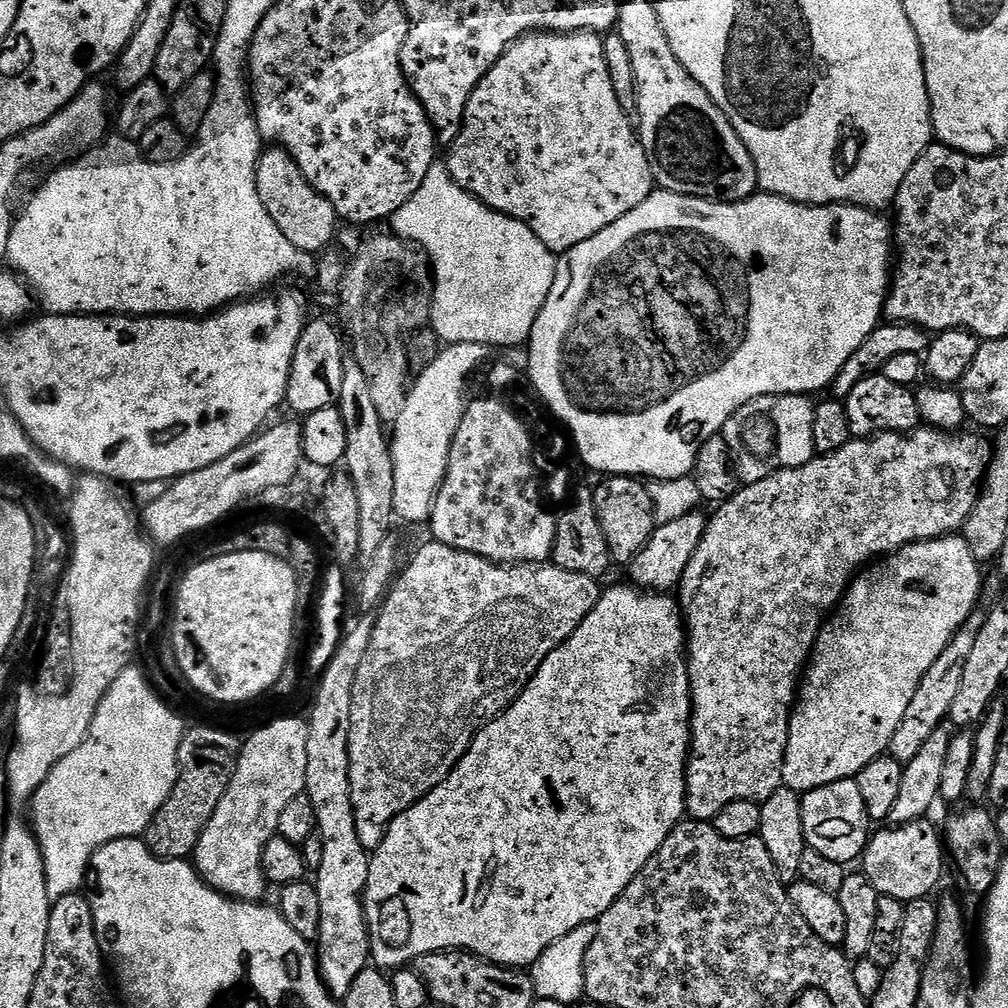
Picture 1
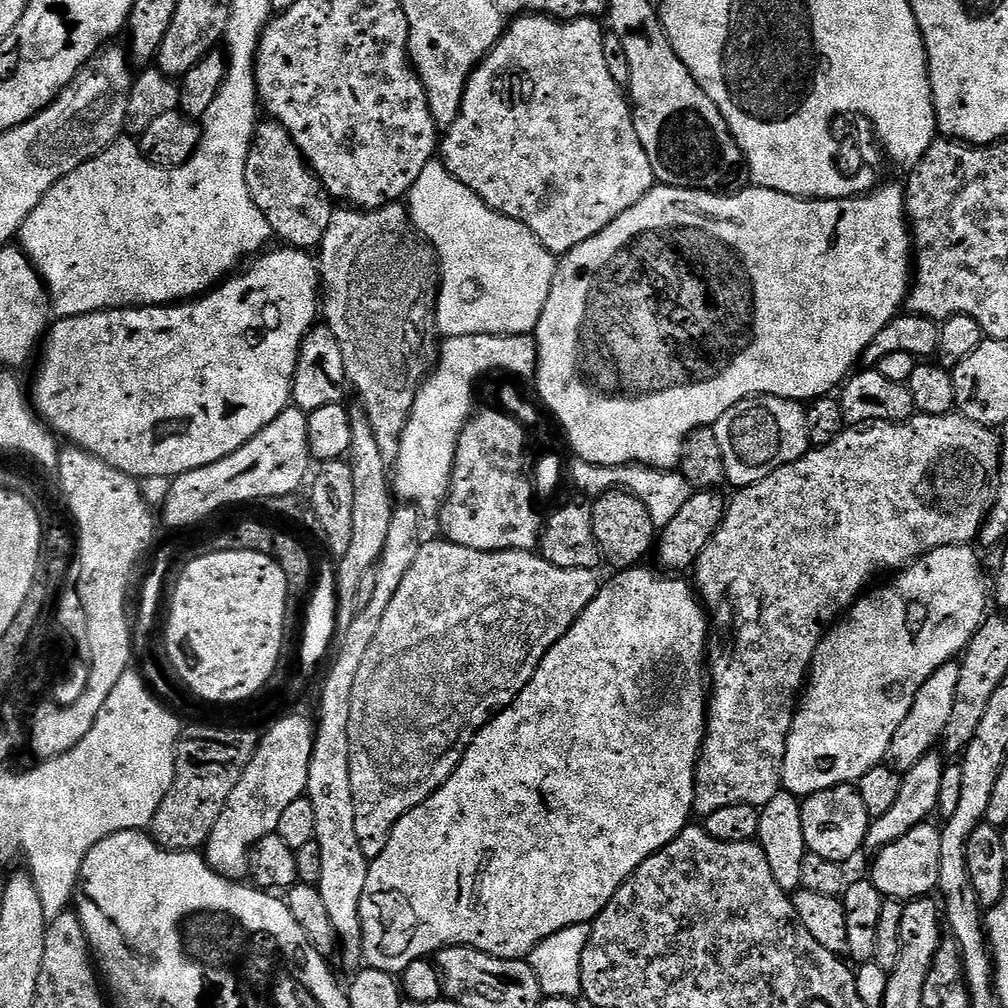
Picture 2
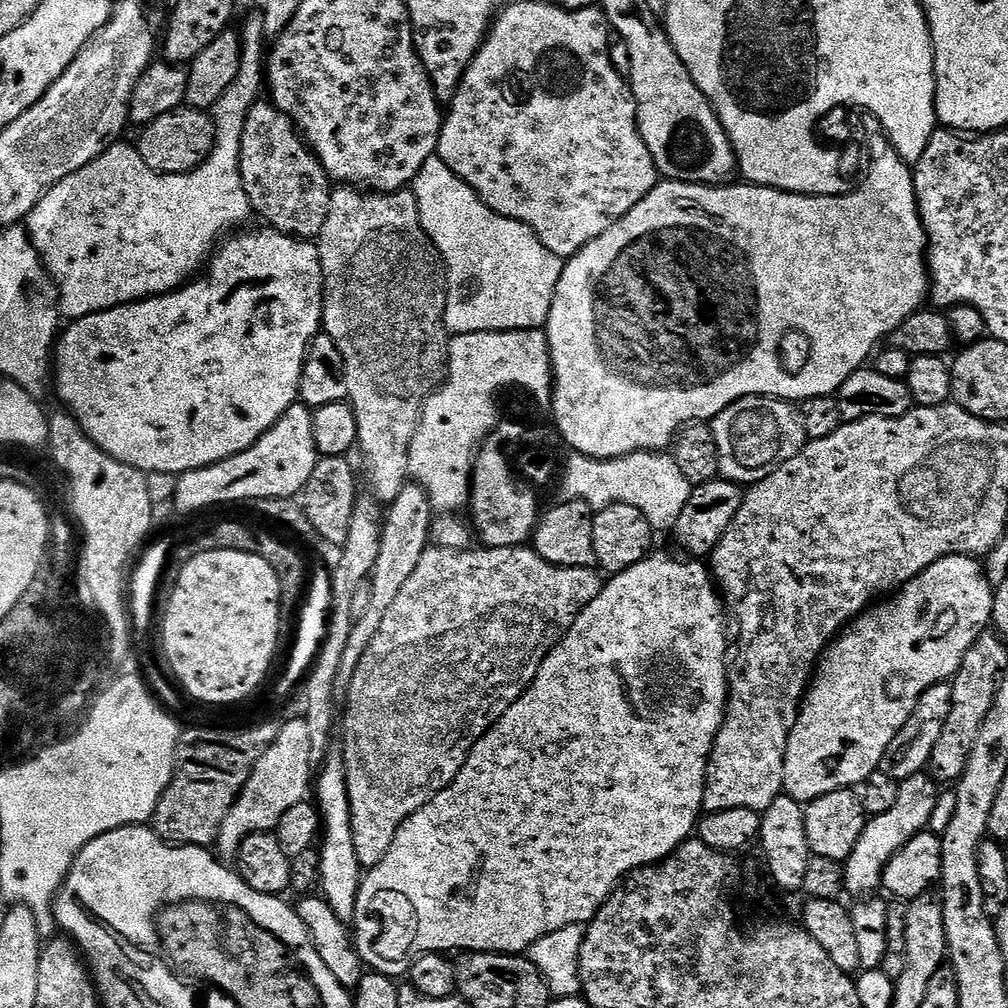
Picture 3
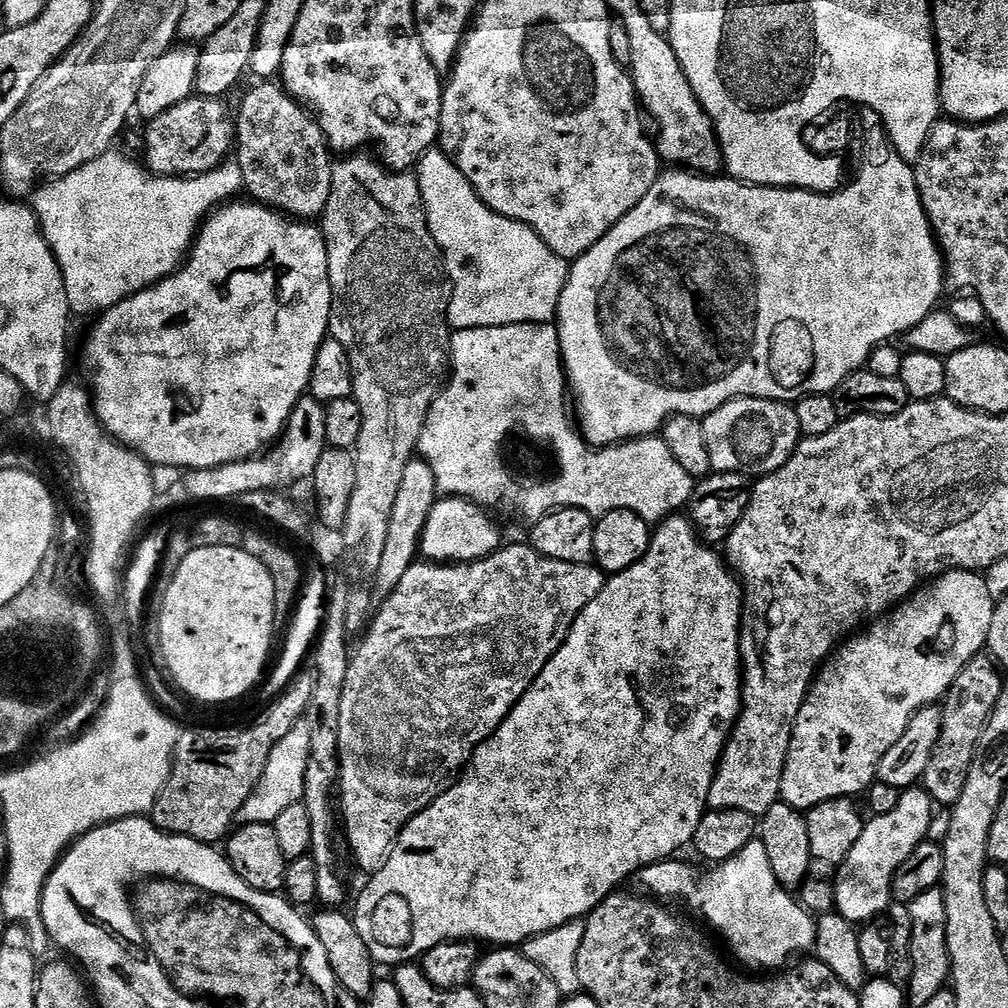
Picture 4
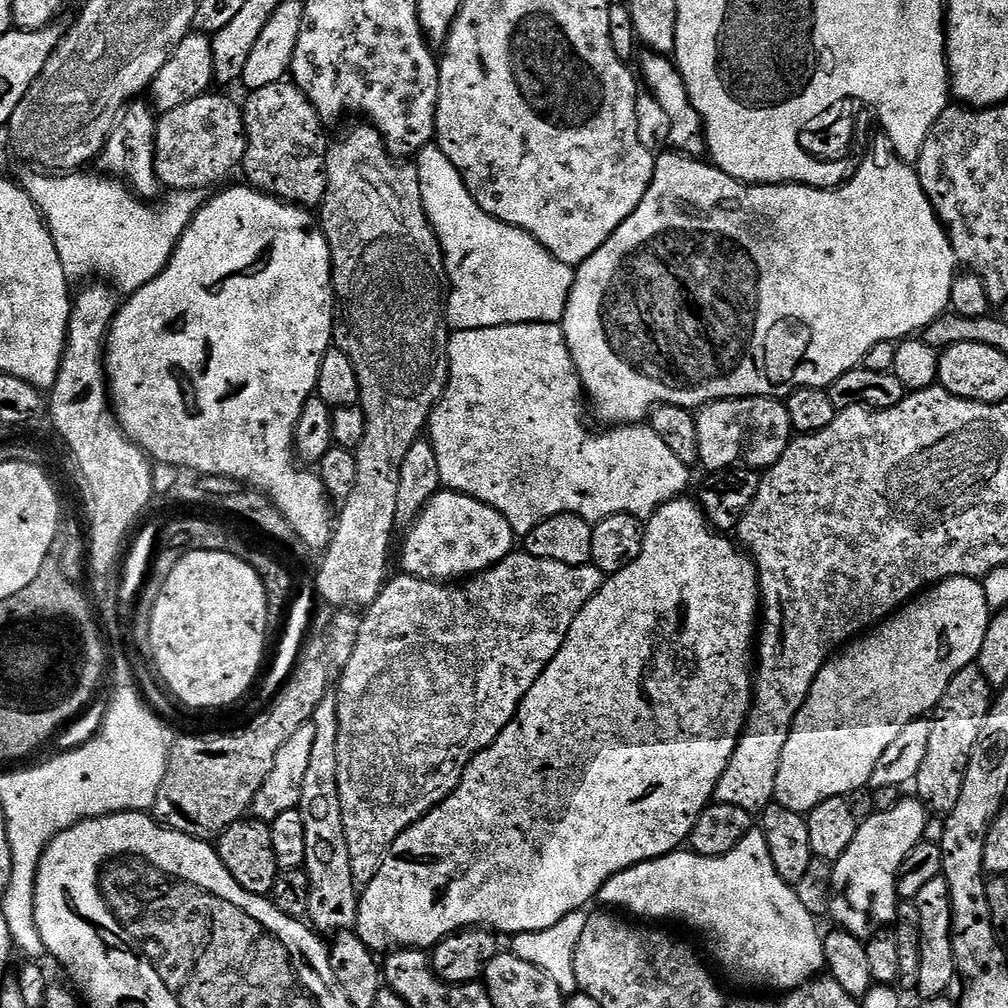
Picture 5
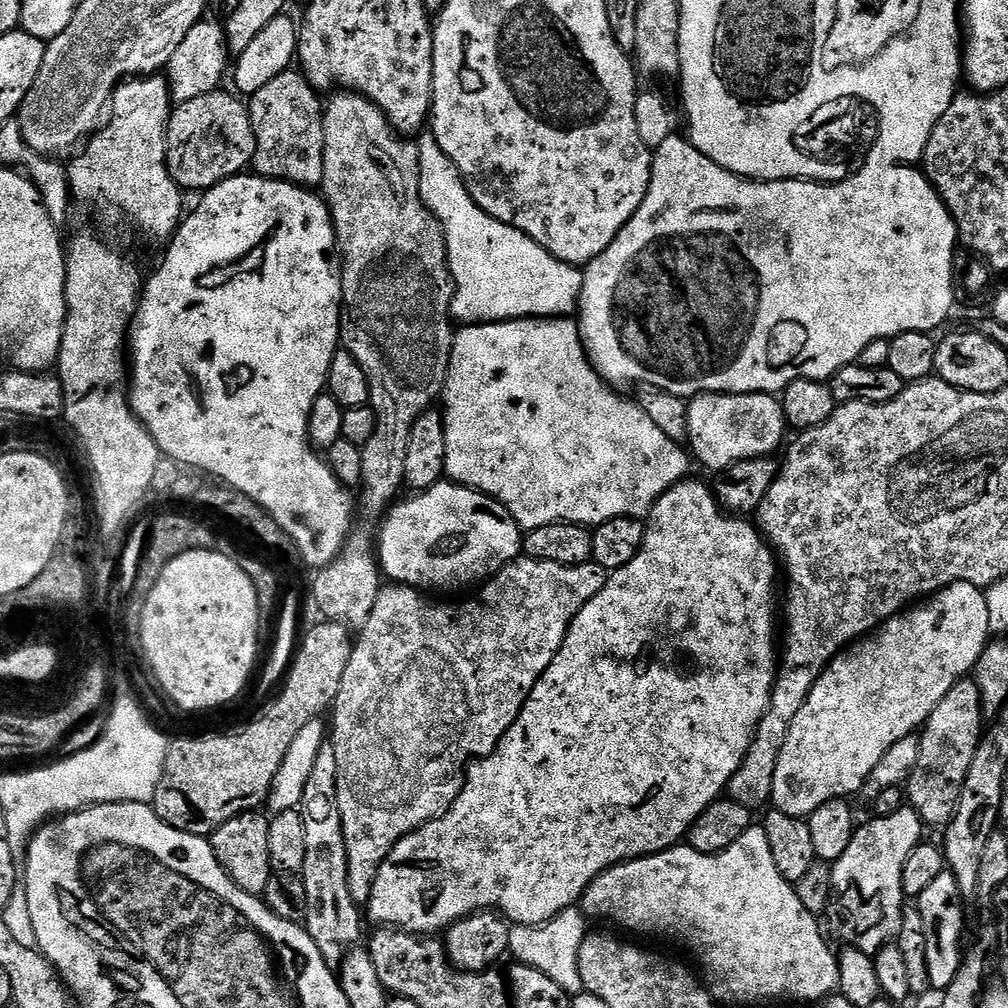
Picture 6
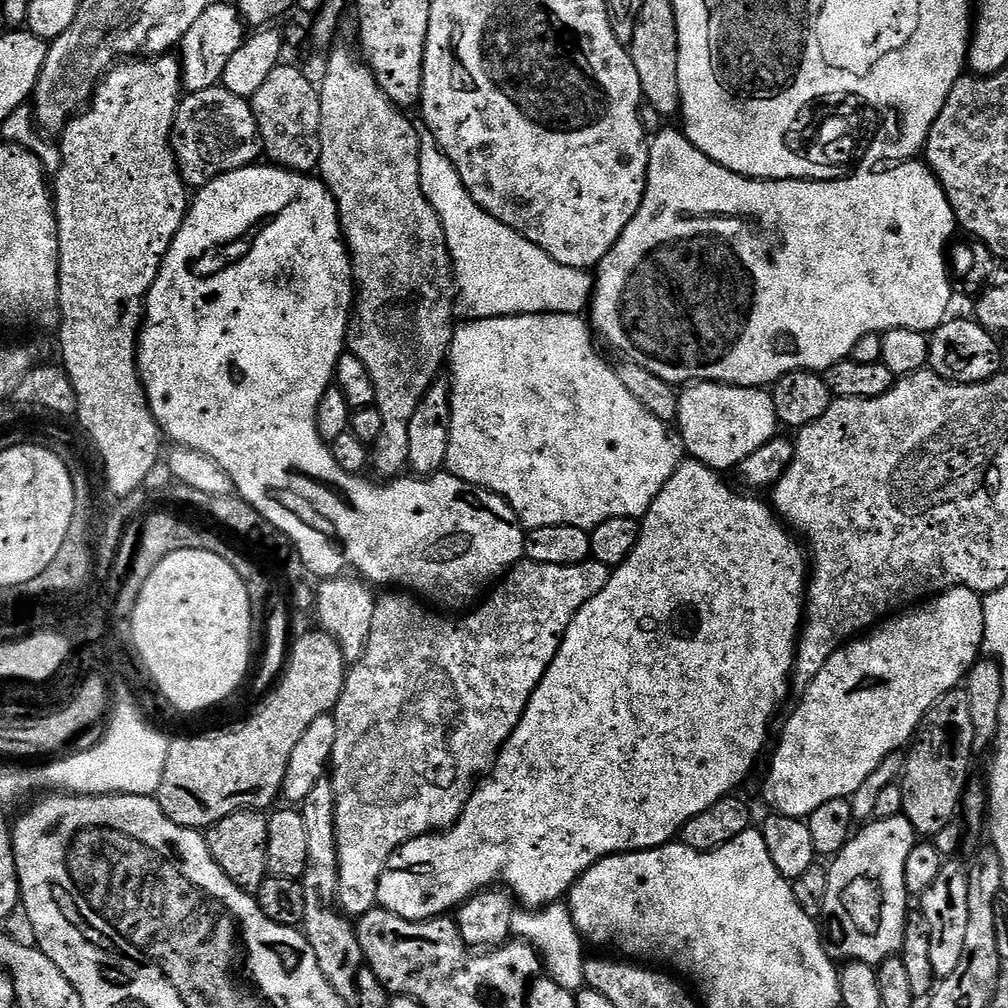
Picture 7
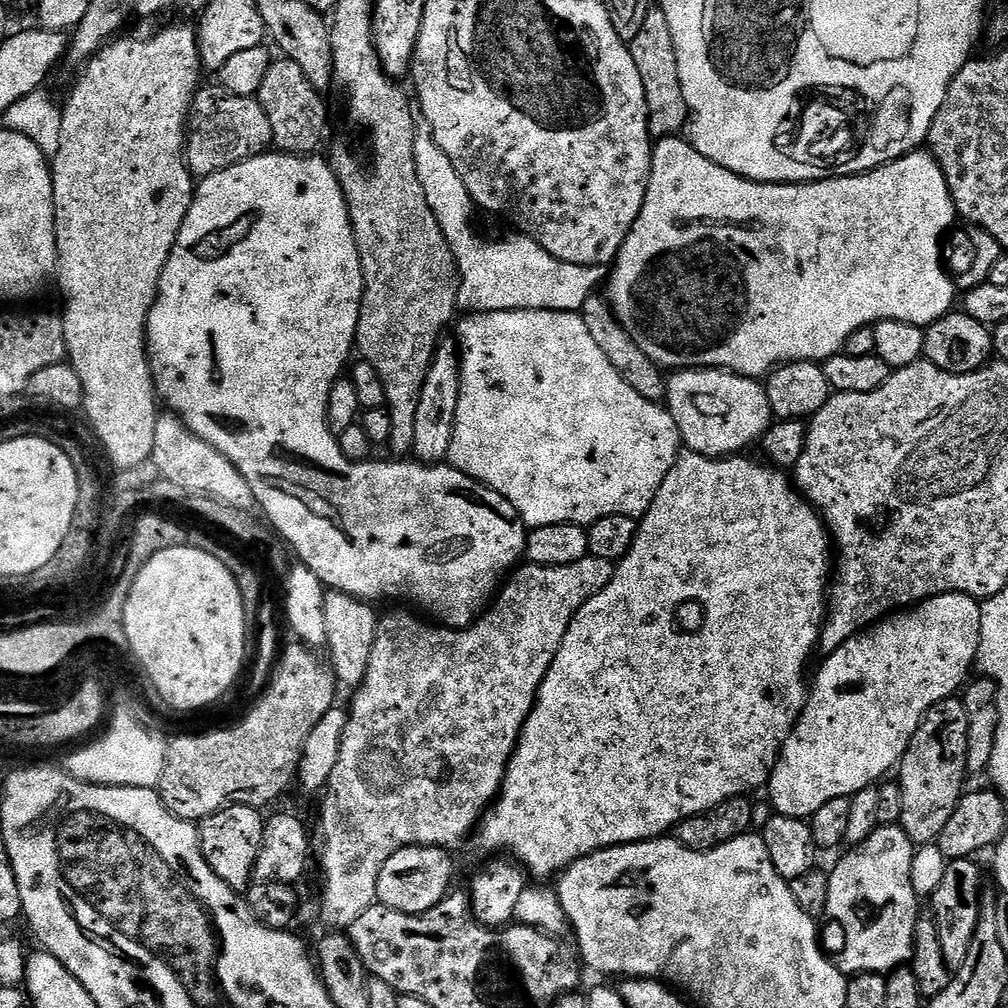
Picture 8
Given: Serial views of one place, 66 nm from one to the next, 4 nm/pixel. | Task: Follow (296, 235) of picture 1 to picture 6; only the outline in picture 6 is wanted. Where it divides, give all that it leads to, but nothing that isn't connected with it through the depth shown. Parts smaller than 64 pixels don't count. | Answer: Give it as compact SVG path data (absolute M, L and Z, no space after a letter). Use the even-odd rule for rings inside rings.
M289 70L278 74L271 82L266 82L247 101L248 113L254 126L256 153L251 167L255 175L264 176L267 180L281 180L287 184L296 184L300 188L316 190L324 182L324 109L321 93L313 88L303 72Z

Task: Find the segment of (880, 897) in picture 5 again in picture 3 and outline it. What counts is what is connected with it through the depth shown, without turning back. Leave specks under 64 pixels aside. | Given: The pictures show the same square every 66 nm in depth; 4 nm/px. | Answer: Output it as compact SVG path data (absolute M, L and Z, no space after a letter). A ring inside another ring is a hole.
M923 771L899 781L899 785L898 798L894 801L893 808L886 810L886 814L871 817L865 823L854 850L843 861L844 891L849 897L852 895L856 896L852 898L867 898L873 895L884 883L884 871L890 858L894 858L894 854L898 854L898 850L902 850L902 846L906 846L910 838L928 828L935 803L941 793L936 781L927 771Z

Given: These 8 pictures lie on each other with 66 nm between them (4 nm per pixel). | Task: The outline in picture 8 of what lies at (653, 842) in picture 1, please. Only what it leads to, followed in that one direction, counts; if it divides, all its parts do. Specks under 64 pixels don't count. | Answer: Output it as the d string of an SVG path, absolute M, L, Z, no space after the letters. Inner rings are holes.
M685 451L677 460L676 465L670 470L670 474L666 474L666 482L662 482L650 510L639 521L634 546L630 546L628 553L615 565L607 586L598 594L594 594L594 598L587 600L582 606L582 610L578 610L578 614L566 630L566 638L562 638L562 646L558 646L558 654L554 658L546 678L540 683L540 689L536 695L536 705L532 707L532 713L528 715L528 721L525 722L524 729L520 732L520 740L516 743L516 749L508 763L508 769L504 775L504 784L500 788L500 795L496 797L488 811L480 817L474 841L476 840L477 846L482 851L509 852L513 856L509 857L523 865L529 877L537 876L540 879L537 881L548 882L551 876L552 879L559 877L565 868L569 868L570 865L587 856L593 856L595 852L601 852L604 848L613 848L623 844L637 844L643 840L659 840L665 834L671 833L676 825L681 824L686 818L709 812L711 808L716 808L727 800L747 797L752 794L748 792L756 792L759 788L761 791L767 785L776 765L776 760L780 757L780 750L784 747L792 728L802 714L804 704L808 701L810 688L806 680L804 684L804 667L807 666L808 659L812 656L812 648L814 652L814 649L820 643L820 629L824 627L826 619L826 605L830 587L830 556L828 560L830 537L827 528L824 527L823 520L820 519L819 511L802 498L801 493L794 487L793 481L789 477L787 480L784 477L787 475L781 469L775 466L763 468L758 461L747 460L746 457L747 455L737 454L727 458L713 458L711 456L699 456L696 452ZM399 848L382 866L376 883L376 898L386 908L392 908L395 912L405 912L411 916L422 914L438 902L442 902L449 892L453 891L452 879L456 876L456 864L452 861L453 853L442 848Z

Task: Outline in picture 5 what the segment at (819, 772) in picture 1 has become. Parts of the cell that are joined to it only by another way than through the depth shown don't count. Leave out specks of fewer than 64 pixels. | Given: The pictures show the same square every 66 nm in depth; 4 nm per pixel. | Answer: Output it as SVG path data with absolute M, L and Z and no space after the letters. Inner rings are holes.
M955 576L931 585L923 594L907 601L879 626L843 645L827 660L814 682L810 694L792 723L790 738L782 746L782 762L778 762L775 803L807 814L823 800L847 797L848 792L868 788L878 758L886 754L890 742L906 730L911 720L927 717L946 694L950 678L966 666L975 664L982 650L982 638L990 619L986 590L979 579Z

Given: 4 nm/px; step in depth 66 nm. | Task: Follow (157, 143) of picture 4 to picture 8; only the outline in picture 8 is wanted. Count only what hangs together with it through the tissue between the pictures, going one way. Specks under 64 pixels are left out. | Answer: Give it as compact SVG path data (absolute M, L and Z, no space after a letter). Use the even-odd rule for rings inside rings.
M220 90L197 91L192 108L188 111L184 138L184 161L188 163L193 177L213 176L244 160L263 156L269 151L271 142L270 120L266 118L259 99Z

